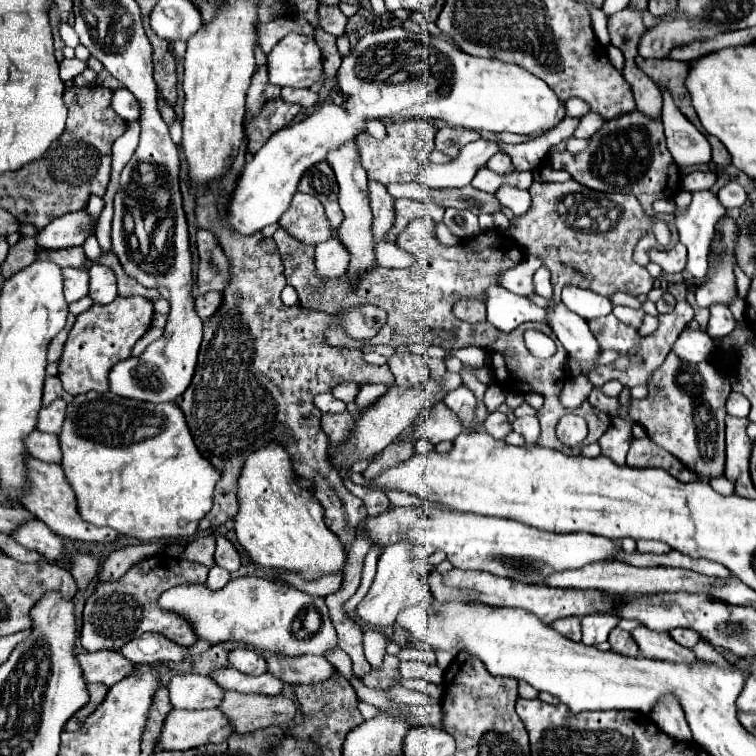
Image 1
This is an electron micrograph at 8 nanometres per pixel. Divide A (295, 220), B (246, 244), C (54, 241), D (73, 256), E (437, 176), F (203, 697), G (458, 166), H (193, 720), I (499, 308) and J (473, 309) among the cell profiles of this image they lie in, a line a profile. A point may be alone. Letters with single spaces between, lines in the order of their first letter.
A
B
C
D
E G
F
H
I
J

